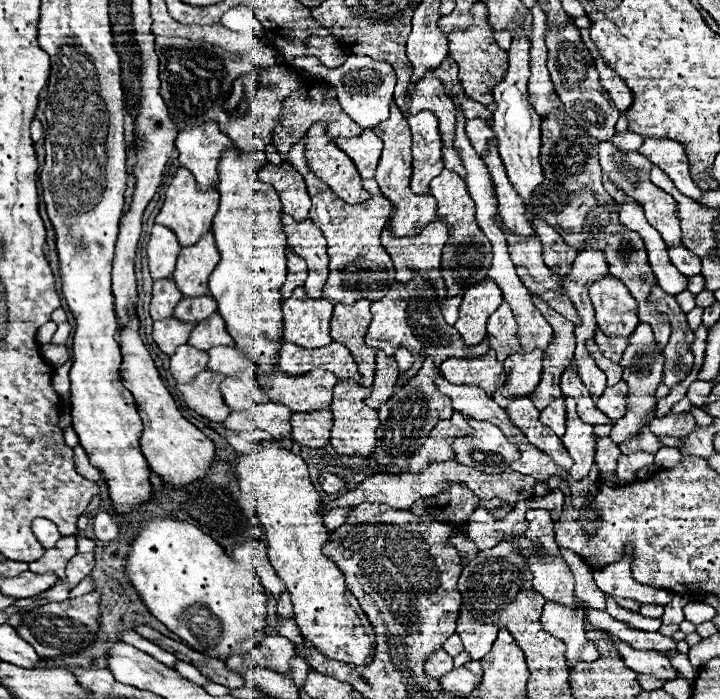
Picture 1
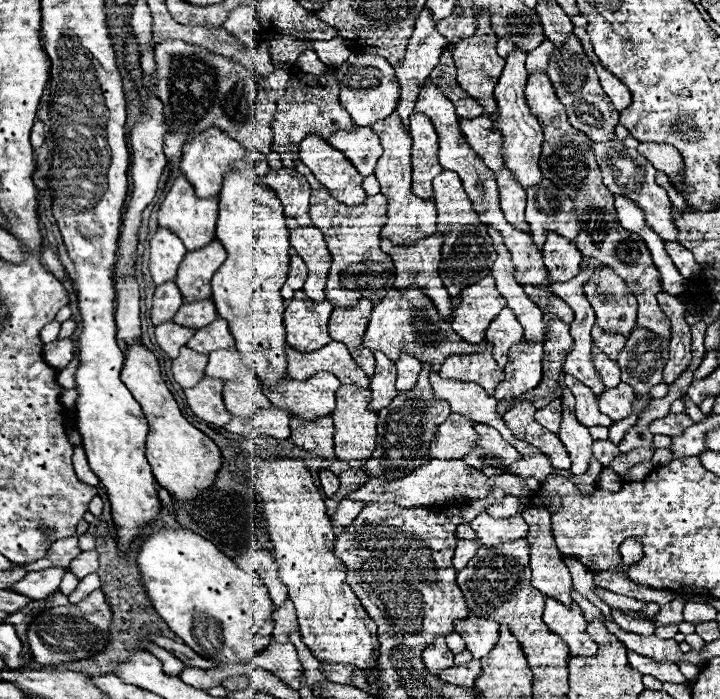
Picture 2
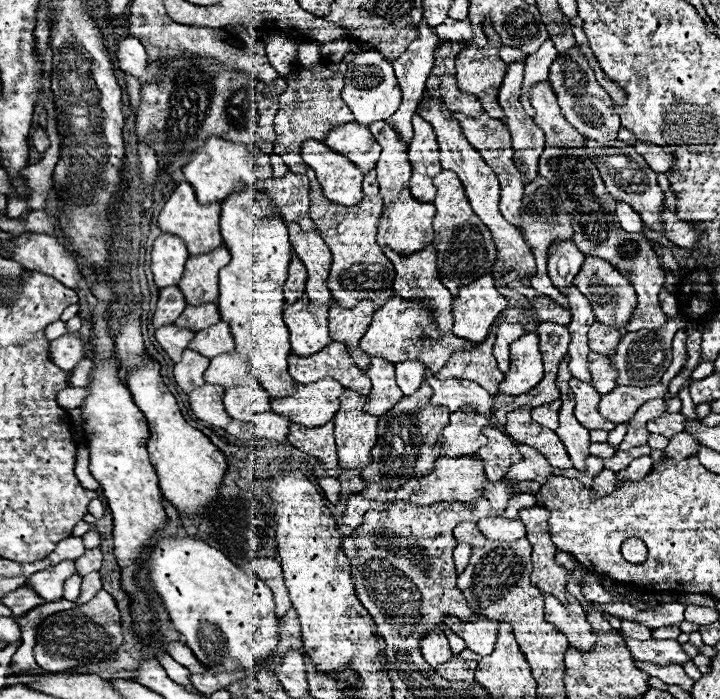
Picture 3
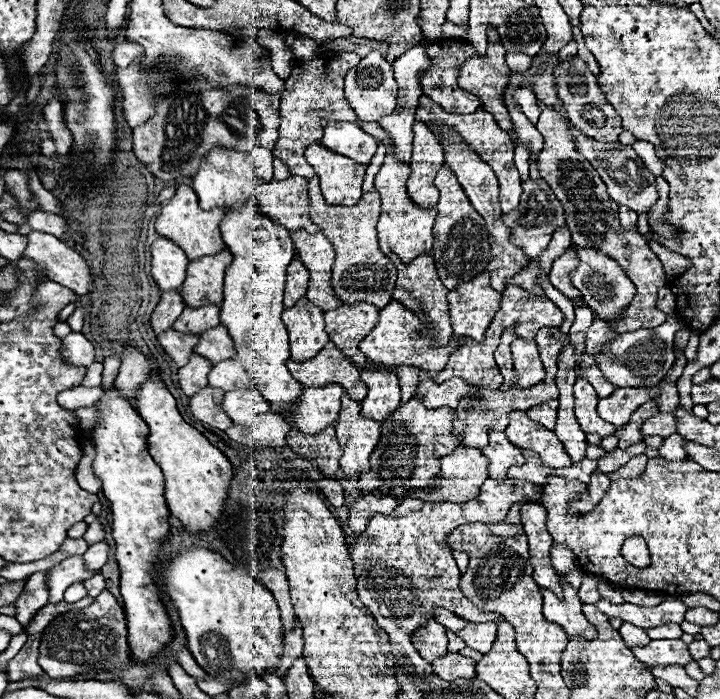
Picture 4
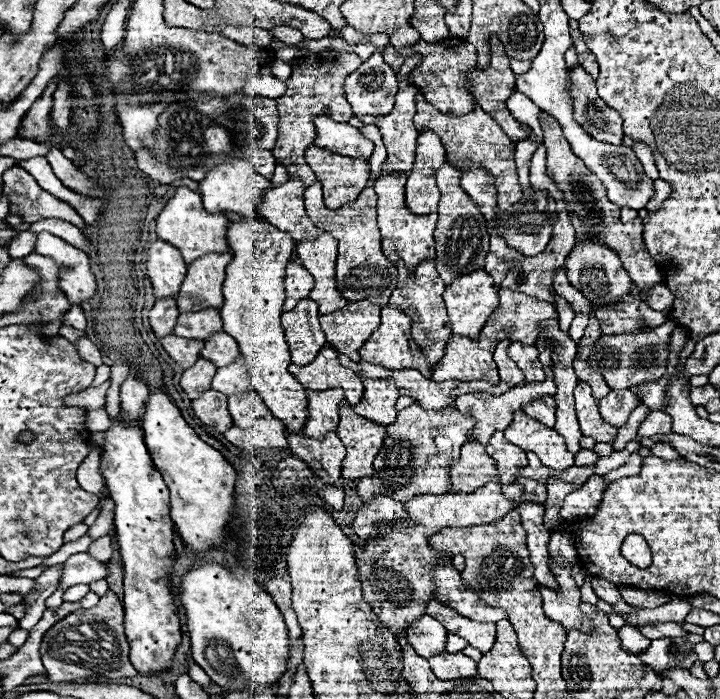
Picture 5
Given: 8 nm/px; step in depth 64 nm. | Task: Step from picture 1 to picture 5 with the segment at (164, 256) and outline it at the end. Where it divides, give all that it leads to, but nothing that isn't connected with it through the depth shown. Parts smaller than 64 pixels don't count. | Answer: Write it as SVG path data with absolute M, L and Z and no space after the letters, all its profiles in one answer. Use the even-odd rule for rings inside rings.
M158 240L148 250L148 276L154 288L154 298L172 298L180 292L180 284L186 276L186 264L176 248Z

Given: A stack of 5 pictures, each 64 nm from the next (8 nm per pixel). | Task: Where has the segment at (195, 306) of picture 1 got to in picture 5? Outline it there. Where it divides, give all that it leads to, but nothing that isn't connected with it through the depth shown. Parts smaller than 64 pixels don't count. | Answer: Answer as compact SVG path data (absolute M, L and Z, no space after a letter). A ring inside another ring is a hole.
M206 308L200 312L180 314L178 324L174 328L176 336L194 338L194 340L208 340L212 334L222 330L222 318L216 308Z

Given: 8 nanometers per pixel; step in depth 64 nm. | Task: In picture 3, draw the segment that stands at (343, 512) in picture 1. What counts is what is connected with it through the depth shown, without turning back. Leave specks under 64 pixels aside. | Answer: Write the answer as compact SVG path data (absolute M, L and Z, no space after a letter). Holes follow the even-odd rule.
M352 496L346 504L346 512L342 516L342 522L350 528L356 528L358 524L362 524L362 518L368 510L388 510L388 506L392 506L394 502L376 502L376 500L366 500L360 496Z

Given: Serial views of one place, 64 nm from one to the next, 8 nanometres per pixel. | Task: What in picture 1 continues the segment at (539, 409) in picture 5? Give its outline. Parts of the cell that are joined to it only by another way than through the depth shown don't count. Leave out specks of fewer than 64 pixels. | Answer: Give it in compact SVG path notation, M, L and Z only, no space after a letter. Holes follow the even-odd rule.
M564 398L554 400L552 404L548 404L542 412L540 412L540 422L548 428L554 430L556 436L564 434L564 426L566 426L566 408L564 408Z

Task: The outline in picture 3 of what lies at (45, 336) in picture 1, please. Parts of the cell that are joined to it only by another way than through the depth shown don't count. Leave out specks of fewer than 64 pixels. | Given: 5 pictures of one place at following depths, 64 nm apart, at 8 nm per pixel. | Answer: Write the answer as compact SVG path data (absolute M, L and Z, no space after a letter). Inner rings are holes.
M62 320L52 322L52 324L46 328L46 336L48 336L48 340L56 340L56 338L64 336L66 332L68 332L68 330L66 330L66 324L64 324Z

